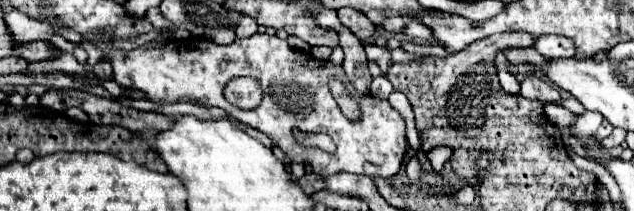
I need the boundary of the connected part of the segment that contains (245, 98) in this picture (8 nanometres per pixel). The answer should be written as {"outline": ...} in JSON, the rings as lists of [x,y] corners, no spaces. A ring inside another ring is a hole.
{"outline":[[[237,77],[231,79],[225,89],[223,95],[229,103],[233,103],[239,109],[253,109],[261,105],[263,99],[263,91],[261,85],[257,83],[257,79],[249,79],[249,77]]]}

